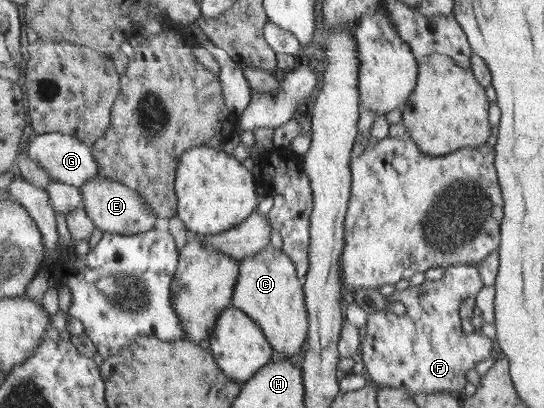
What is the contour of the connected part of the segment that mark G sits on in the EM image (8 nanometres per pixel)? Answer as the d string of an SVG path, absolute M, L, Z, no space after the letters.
M59 133L34 134L29 138L27 151L33 160L50 174L53 181L81 187L83 184L87 184L91 178L95 180L103 173L99 161L95 159L93 148L76 136Z

